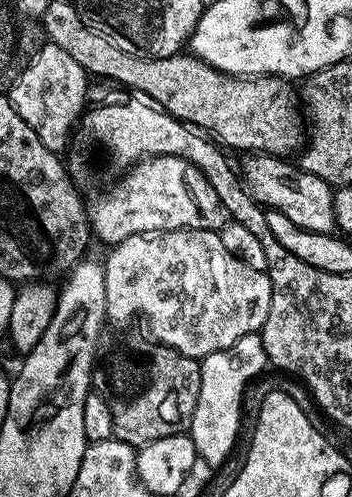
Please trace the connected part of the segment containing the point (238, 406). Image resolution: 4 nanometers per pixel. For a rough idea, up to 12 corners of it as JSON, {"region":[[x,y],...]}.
{"region":[[259,334],[201,359],[189,433],[218,468],[268,366]]}

